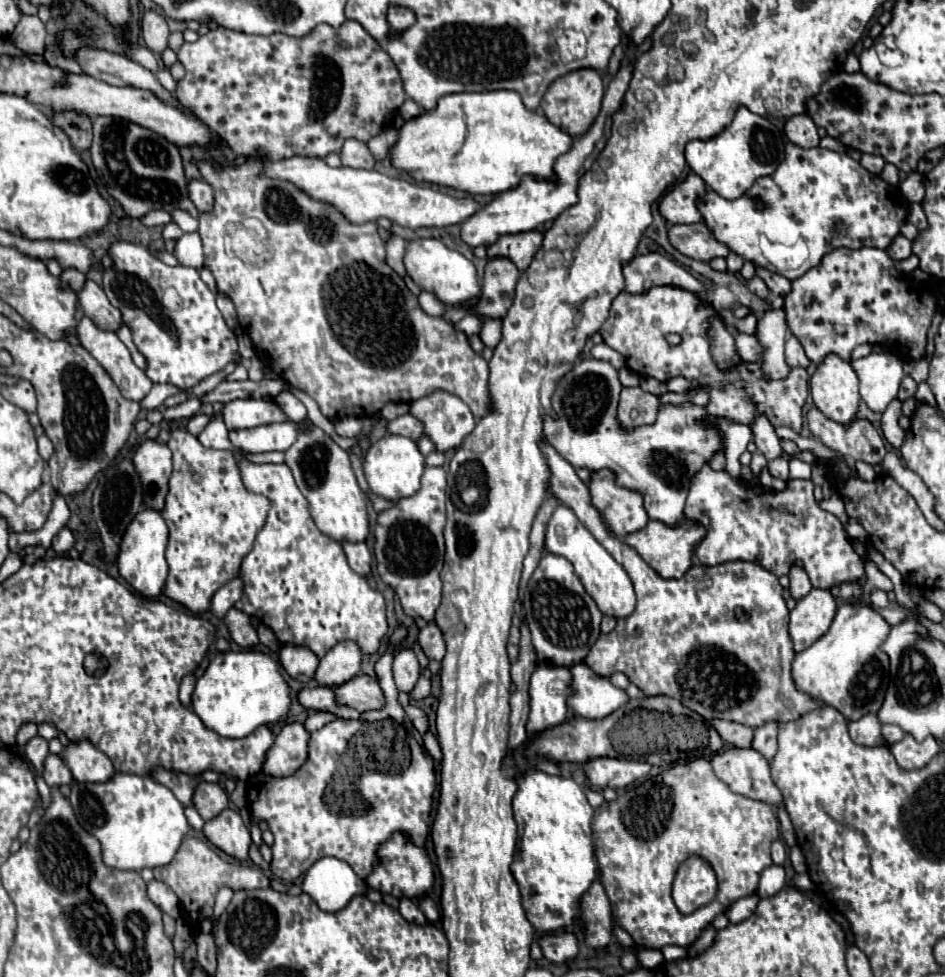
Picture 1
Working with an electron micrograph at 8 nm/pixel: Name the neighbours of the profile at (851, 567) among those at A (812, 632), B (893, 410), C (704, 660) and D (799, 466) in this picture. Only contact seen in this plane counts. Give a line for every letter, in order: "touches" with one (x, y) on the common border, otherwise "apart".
A: touches (821, 587)
B: apart
C: touches (739, 560)
D: touches (799, 478)

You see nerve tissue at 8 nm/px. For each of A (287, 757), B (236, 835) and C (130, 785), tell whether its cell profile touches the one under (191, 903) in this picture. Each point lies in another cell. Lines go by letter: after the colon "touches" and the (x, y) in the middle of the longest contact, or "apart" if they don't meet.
A: apart
B: touches (239, 861)
C: touches (174, 854)

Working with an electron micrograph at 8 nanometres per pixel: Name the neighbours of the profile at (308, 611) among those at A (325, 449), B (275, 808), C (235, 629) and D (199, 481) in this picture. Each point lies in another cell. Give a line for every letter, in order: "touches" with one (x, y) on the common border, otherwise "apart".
A: touches (307, 506)
B: touches (388, 633)
C: touches (243, 612)
D: touches (254, 493)

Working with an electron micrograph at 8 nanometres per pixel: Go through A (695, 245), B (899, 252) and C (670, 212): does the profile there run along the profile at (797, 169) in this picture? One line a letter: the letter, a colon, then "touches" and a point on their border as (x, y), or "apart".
A: touches (715, 237)
B: touches (892, 240)
C: touches (698, 204)

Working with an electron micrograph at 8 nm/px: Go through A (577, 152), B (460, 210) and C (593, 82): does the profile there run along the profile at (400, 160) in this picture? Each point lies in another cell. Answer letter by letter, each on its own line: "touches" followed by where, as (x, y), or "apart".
A: touches (539, 177)
B: touches (431, 185)
C: touches (556, 125)

